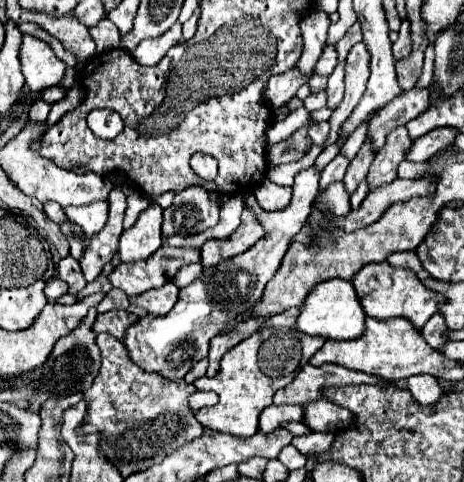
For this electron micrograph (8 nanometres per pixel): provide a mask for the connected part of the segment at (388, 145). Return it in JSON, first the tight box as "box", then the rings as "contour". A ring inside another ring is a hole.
{"box":[368,127,412,189],"contour":[[[396,127],[386,135],[384,147],[376,151],[376,157],[370,165],[370,173],[368,173],[370,189],[396,179],[396,167],[400,161],[404,161],[406,149],[410,149],[410,145],[412,145],[412,139],[408,137],[406,127]]]}

